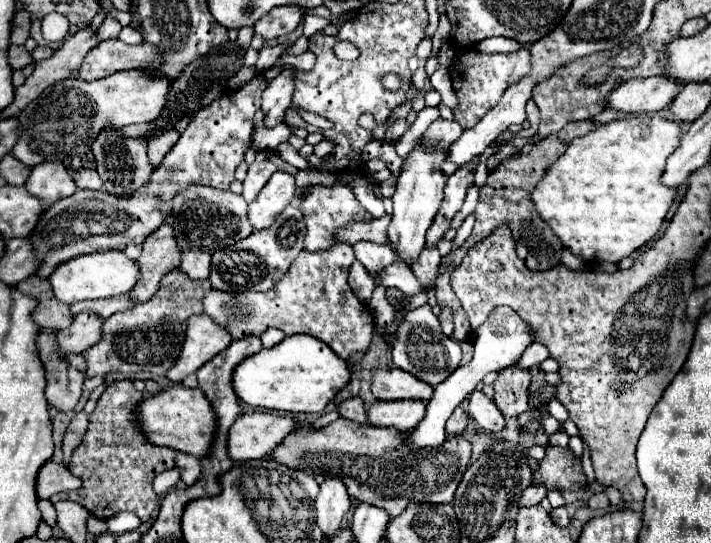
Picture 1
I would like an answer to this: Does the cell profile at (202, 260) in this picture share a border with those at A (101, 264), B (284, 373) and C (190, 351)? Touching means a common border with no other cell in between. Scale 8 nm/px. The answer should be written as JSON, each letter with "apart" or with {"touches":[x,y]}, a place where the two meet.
{"A":"apart","B":"apart","C":"apart"}

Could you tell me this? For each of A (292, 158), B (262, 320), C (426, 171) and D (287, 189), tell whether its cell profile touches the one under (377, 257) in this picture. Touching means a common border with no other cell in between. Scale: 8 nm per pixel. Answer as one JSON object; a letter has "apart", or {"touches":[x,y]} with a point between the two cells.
{"A":"apart","B":{"touches":[354,252]},"C":{"touches":[395,252]},"D":"apart"}

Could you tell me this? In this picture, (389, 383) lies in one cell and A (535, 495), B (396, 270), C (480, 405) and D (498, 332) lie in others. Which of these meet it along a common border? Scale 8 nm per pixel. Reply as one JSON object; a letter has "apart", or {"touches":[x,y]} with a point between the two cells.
{"A":"apart","B":"apart","C":"apart","D":{"touches":[430,396]}}

